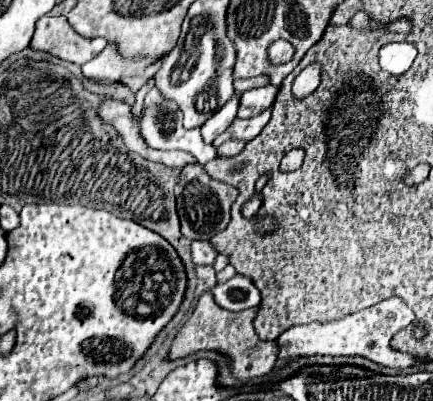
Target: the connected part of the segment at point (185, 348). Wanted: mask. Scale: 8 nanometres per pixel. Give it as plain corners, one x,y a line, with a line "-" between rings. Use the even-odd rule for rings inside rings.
203,292
199,296
195,312
175,334
167,358
177,360
177,358
187,358
199,350
211,350
211,352
227,356
231,374
235,378
239,378
241,382
267,374
275,364
275,346
273,346
273,342
259,340
259,336
255,334
255,328
253,328
255,312
257,312
257,308
249,308
243,312
223,310
215,304
211,292

